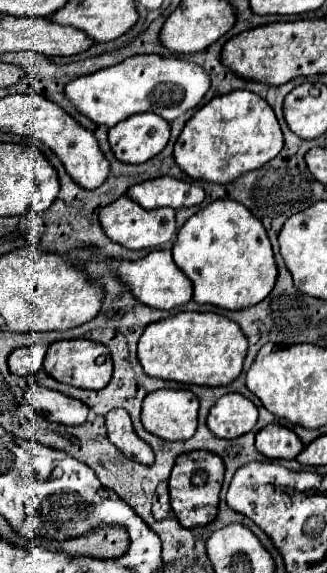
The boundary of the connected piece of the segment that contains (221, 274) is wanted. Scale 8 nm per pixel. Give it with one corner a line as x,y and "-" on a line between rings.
218,199
192,215
178,231
172,255
176,265
194,283
194,301
224,309
238,311
260,303
274,289
278,277
264,225
238,201

